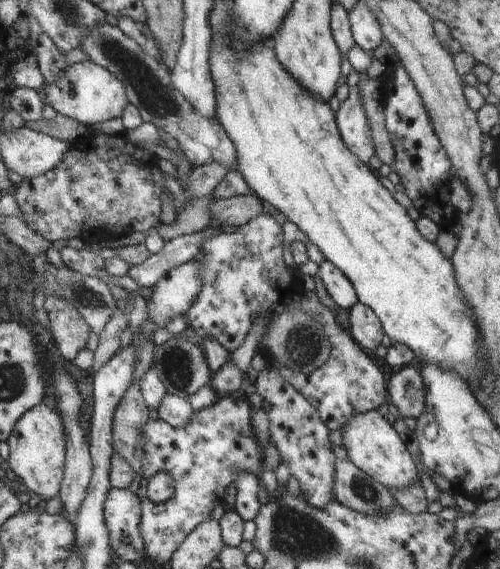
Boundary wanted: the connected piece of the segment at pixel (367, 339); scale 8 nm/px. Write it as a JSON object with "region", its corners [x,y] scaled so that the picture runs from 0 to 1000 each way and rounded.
{"region":[[[714,531],[698,548],[702,592],[734,617],[752,617],[768,589],[756,554],[728,533]]]}

